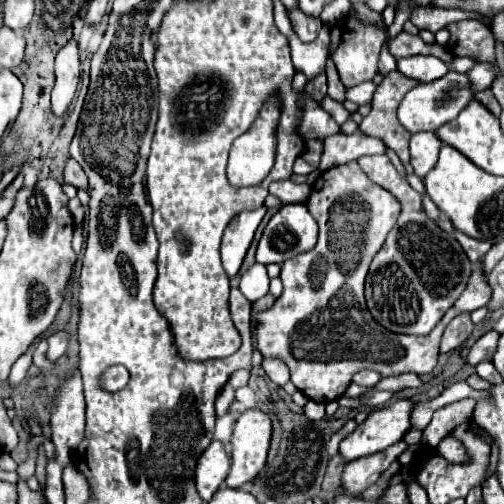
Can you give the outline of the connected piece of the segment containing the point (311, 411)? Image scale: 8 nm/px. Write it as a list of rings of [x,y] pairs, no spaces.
[[[309,400],[307,406],[305,406],[305,416],[311,418],[311,420],[319,420],[319,418],[323,418],[323,416],[325,416],[325,404]]]

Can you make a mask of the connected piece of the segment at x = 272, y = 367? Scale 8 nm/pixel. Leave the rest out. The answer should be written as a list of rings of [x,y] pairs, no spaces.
[[[263,358],[263,370],[271,378],[271,382],[275,382],[277,386],[283,386],[289,382],[289,368],[283,360]]]

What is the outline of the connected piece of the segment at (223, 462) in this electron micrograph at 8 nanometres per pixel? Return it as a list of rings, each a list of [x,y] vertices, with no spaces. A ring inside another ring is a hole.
[[[213,440],[209,448],[199,456],[195,468],[195,486],[205,502],[209,502],[213,494],[223,486],[229,466],[231,462],[223,450],[223,444],[219,440]]]

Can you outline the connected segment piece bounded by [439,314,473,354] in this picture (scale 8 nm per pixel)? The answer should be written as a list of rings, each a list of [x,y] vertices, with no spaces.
[[[463,314],[463,316],[455,318],[455,320],[445,328],[445,332],[443,332],[443,340],[441,340],[439,352],[445,354],[445,352],[451,352],[451,350],[455,350],[457,346],[461,346],[463,340],[471,334],[471,330],[473,330],[473,322],[471,322],[469,314],[467,314],[467,316]]]

